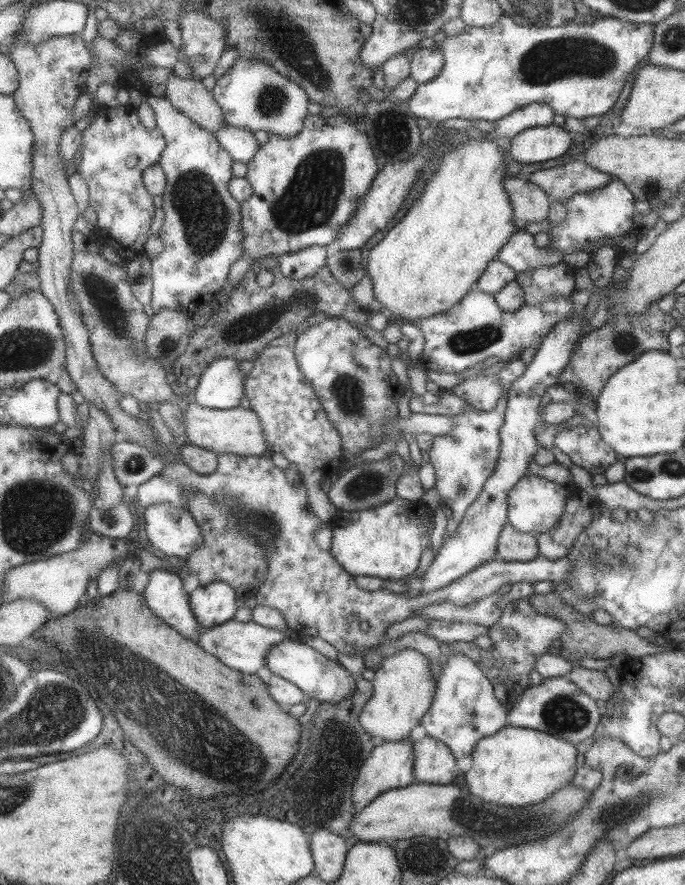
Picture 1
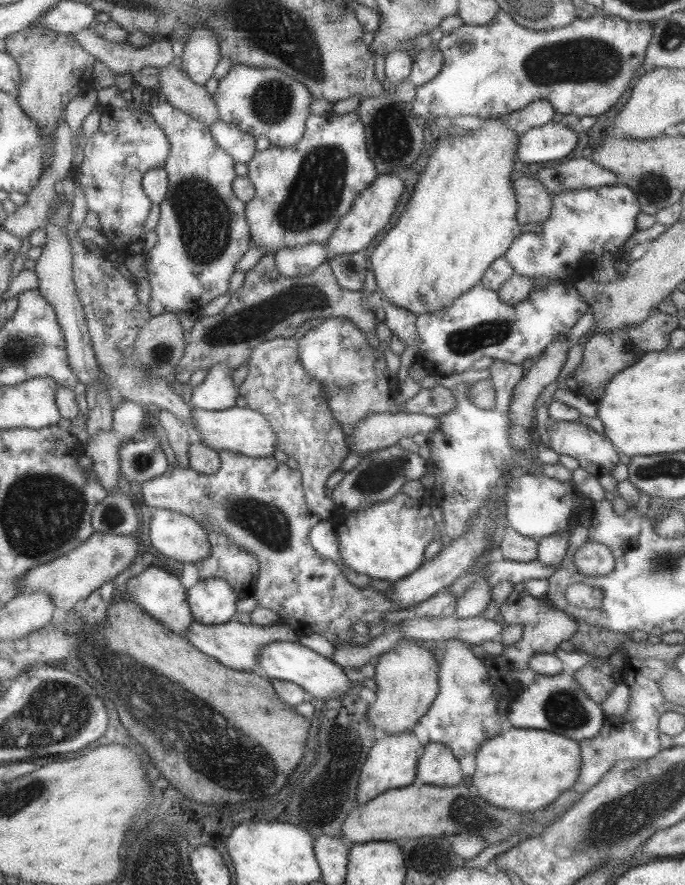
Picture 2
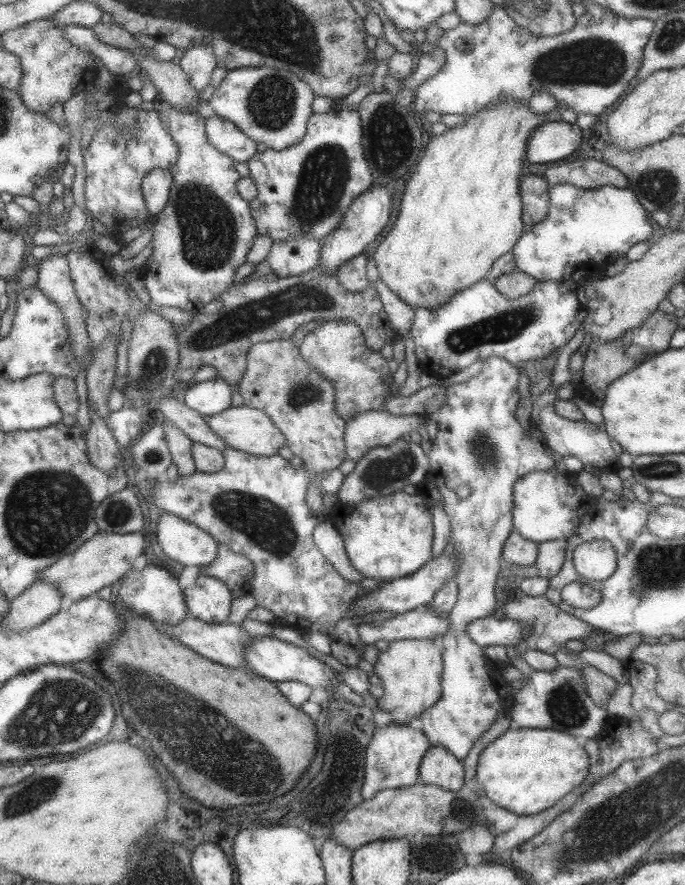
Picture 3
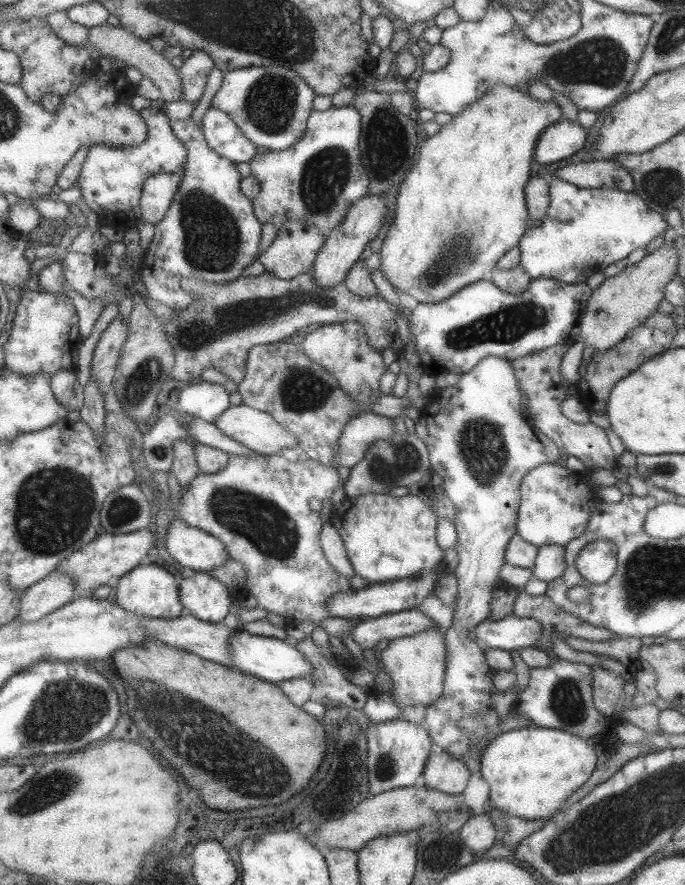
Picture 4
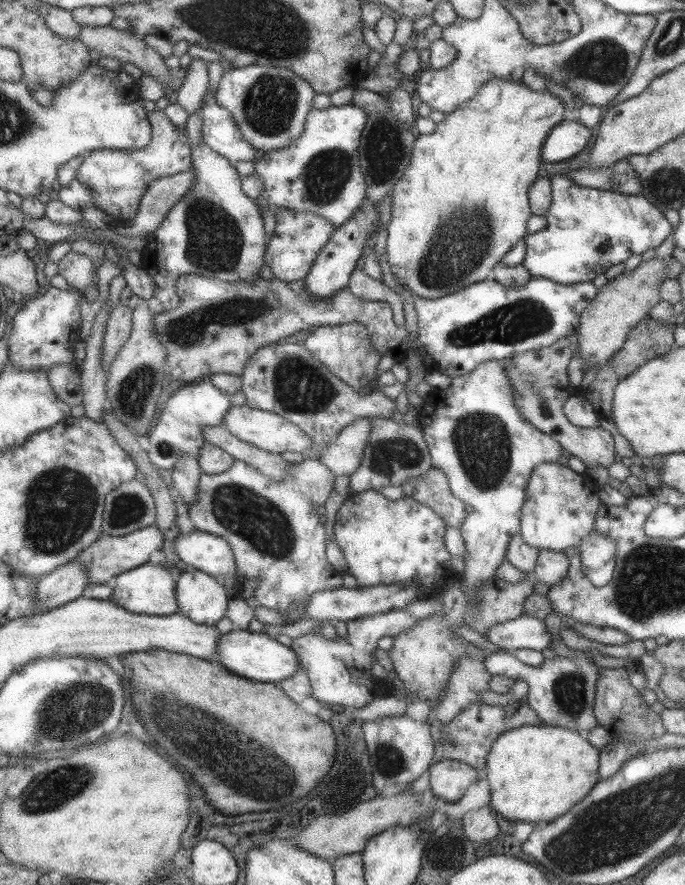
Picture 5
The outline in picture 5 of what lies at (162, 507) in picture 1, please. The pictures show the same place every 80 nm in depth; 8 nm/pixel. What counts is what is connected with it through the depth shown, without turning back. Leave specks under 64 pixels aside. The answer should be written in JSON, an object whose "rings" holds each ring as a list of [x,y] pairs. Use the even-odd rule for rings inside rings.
{"rings":[[[194,531],[179,535],[173,542],[173,552],[187,569],[197,569],[222,582],[223,577],[237,574],[230,546],[220,536]]]}

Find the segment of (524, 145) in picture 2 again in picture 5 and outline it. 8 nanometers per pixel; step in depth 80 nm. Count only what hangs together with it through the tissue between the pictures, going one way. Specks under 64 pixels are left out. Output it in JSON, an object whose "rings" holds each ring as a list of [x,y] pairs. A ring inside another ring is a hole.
{"rings":[[[573,120],[553,125],[541,146],[541,162],[561,162],[578,154],[587,144],[591,132]]]}

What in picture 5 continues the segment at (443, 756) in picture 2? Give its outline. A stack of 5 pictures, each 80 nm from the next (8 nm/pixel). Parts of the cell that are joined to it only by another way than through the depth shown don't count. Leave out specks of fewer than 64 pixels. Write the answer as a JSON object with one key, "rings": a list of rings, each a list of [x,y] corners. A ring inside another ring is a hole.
{"rings":[[[453,759],[437,760],[428,766],[428,771],[432,794],[445,802],[457,802],[465,790],[479,780],[471,766]]]}

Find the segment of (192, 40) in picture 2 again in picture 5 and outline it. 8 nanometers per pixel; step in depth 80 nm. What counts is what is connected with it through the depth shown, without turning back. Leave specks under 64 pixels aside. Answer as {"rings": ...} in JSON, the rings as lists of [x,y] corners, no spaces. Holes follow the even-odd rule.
{"rings":[[[191,59],[184,70],[183,80],[176,90],[176,102],[187,111],[188,116],[199,108],[206,93],[207,63],[201,59]]]}

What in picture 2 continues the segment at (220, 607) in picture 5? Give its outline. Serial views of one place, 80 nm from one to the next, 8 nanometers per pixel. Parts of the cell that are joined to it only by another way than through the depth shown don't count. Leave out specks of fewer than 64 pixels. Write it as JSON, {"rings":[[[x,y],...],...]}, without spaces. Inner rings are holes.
{"rings":[[[221,579],[199,580],[186,590],[187,605],[194,622],[223,625],[236,615],[236,592]]]}

